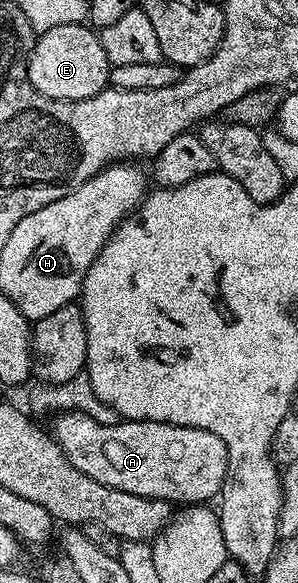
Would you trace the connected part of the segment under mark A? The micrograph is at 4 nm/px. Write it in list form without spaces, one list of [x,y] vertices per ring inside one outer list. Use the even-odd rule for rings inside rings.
[[[64,411],[55,419],[52,434],[67,459],[100,485],[136,493],[136,497],[162,499],[171,505],[206,505],[222,494],[228,449],[208,429],[156,421],[102,422],[79,411]]]

